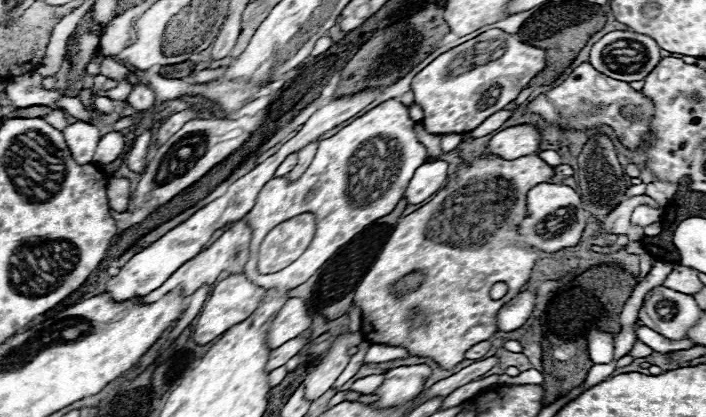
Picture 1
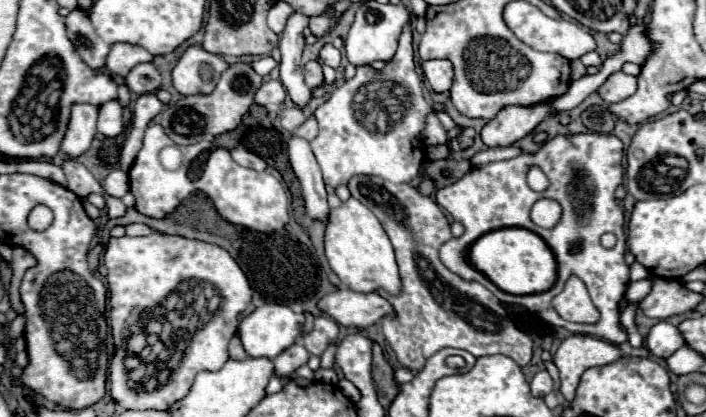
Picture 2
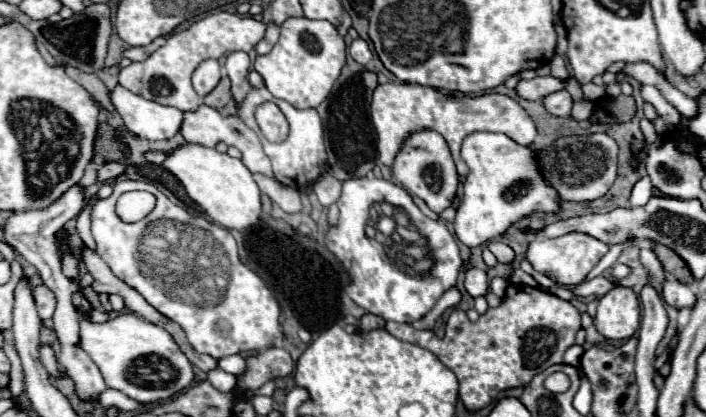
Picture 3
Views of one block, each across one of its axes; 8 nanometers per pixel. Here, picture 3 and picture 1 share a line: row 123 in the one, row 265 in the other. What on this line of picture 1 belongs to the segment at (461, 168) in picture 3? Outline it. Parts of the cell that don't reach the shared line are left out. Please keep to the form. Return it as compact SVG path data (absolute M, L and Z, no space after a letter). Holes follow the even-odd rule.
M482 152L474 160L456 166L454 172L448 174L448 184L440 188L440 192L430 196L416 212L400 218L388 242L380 250L380 256L366 272L364 280L358 284L354 292L354 304L358 304L358 308L362 310L364 338L372 344L404 346L408 354L432 358L444 370L452 370L456 364L460 364L464 360L464 354L474 344L488 340L496 332L496 312L526 286L532 266L538 258L536 248L524 244L518 232L520 220L528 216L526 194L528 188L544 184L554 176L554 168L536 154L520 156L516 160L504 160L496 154ZM412 272L424 274L420 286L398 296L394 290L396 280L402 280ZM496 282L504 282L508 286L506 296L500 300L490 298L490 288ZM412 308L420 308L424 312L424 326L414 326L410 322L408 312Z

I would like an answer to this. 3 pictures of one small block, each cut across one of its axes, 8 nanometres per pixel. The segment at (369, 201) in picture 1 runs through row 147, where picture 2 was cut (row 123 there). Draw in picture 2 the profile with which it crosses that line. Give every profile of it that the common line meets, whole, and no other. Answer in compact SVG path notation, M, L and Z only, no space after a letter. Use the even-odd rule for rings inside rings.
M412 24L404 26L400 36L400 46L396 56L382 68L374 70L370 66L360 66L352 80L346 80L326 104L318 106L316 120L320 126L318 136L310 142L312 152L322 168L324 182L328 186L348 186L350 178L366 174L366 176L380 176L390 182L412 182L424 164L424 144L418 140L418 134L424 128L424 118L432 112L430 104L424 100L422 94L422 80L416 74L414 64L414 46L412 46Z

